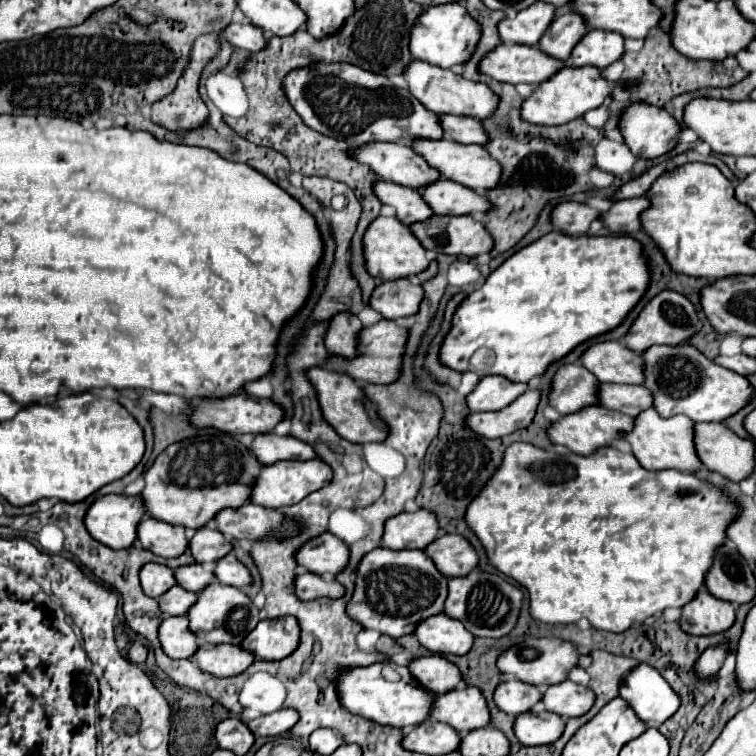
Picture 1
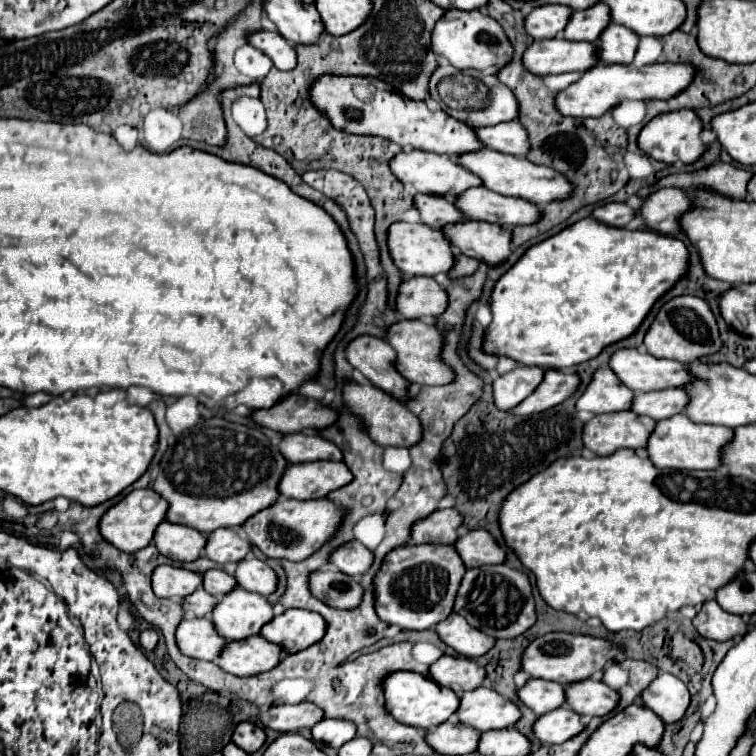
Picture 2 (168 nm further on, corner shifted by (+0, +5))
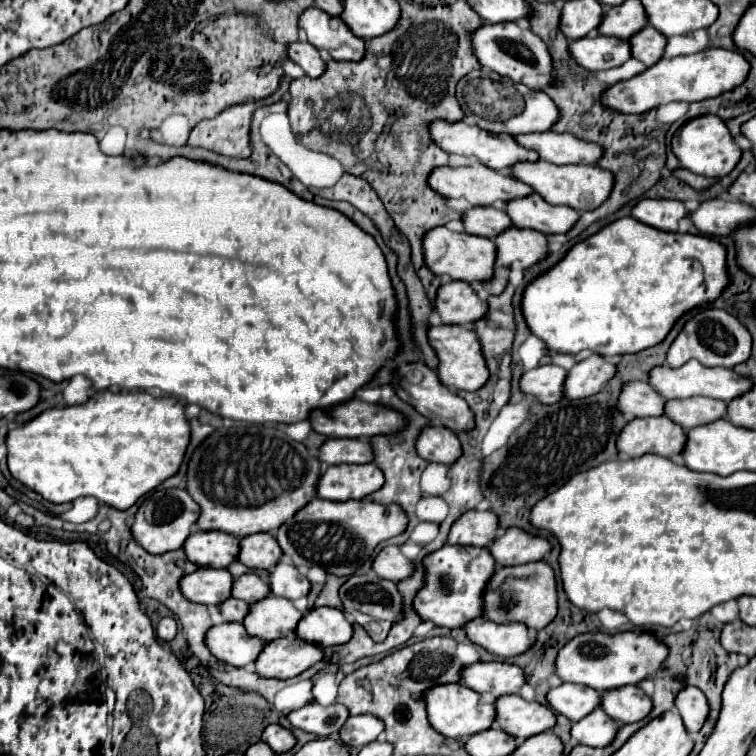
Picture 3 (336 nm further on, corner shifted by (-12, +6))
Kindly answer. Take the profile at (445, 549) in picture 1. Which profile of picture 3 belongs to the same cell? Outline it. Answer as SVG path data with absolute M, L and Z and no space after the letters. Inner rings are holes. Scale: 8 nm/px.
M506 528L502 536L496 536L488 544L488 552L498 566L518 566L528 562L538 562L546 556L550 544L544 538L530 536L520 528Z

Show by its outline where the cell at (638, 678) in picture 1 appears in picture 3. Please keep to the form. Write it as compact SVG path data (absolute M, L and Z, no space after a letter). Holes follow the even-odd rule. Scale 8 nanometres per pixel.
M684 686L674 700L674 708L684 720L684 726L690 734L698 732L708 716L708 702L700 688L696 686Z

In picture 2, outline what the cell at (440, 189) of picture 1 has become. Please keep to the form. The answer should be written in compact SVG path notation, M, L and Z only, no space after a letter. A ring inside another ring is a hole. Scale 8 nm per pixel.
M486 187L468 189L456 201L468 219L498 223L498 225L534 225L542 219L542 209L526 199L494 193Z

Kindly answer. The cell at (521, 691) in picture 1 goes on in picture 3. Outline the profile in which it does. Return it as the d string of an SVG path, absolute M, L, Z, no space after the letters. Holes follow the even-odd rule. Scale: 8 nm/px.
M560 684L548 690L546 700L554 712L576 722L600 704L600 692L582 684Z

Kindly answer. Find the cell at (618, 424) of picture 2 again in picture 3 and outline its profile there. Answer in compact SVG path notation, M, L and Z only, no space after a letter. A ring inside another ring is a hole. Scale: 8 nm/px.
M668 416L634 418L624 426L624 432L616 438L616 448L626 458L638 458L644 454L674 456L684 448L684 428L672 422Z

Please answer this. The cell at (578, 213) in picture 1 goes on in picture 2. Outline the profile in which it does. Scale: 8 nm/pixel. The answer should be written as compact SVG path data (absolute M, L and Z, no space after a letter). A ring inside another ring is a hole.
M606 203L594 211L594 219L614 227L624 227L636 217L638 217L638 211L628 207L626 203Z

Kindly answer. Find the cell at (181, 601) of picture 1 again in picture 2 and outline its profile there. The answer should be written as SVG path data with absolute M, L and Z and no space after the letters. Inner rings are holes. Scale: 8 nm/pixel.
M202 587L196 589L196 593L192 593L190 597L186 597L182 601L184 609L188 615L194 615L194 617L212 617L212 611L214 607L218 605L218 597L206 593Z

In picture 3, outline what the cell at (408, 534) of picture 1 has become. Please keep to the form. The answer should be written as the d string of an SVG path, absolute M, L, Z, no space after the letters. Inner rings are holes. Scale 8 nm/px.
M464 512L448 532L448 544L488 546L496 536L498 518L492 512Z

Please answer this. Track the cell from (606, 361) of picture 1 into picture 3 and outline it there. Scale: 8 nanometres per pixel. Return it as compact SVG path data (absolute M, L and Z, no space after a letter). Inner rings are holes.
M690 360L680 368L668 368L668 366L656 366L652 368L652 372L648 374L648 382L652 384L652 388L662 392L664 400L672 400L672 398L688 398L688 396L708 396L708 398L718 398L718 400L732 400L740 394L744 394L746 390L752 388L750 380L738 376L736 372L732 372L730 368L704 368L700 362Z

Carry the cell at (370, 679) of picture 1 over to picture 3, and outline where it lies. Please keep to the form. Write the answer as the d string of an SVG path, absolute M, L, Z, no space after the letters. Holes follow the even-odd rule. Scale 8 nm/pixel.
M440 684L424 690L426 714L432 728L444 736L458 738L458 736L472 736L480 730L490 728L494 720L494 704L482 702L478 692L472 692L464 684Z

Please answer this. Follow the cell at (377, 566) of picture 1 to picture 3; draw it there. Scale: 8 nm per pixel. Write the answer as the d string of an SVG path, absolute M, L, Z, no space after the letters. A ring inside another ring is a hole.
M442 546L440 550L428 554L424 558L424 586L418 590L414 598L414 610L424 622L432 622L436 626L460 628L472 618L482 614L482 590L490 580L496 564L486 548L470 548L468 546Z

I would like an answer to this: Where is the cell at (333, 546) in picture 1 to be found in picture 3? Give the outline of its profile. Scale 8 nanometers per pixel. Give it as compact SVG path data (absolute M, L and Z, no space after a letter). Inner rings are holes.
M386 546L374 558L372 570L380 578L386 578L386 580L392 580L392 582L400 582L402 578L412 574L412 562L402 556L398 546Z

